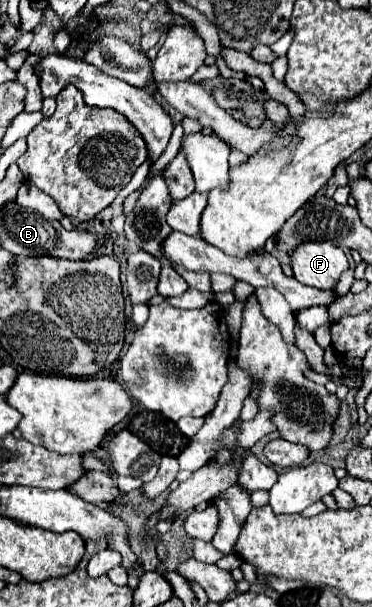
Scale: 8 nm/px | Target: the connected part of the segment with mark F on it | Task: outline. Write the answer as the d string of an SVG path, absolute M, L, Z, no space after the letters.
M312 241L290 255L294 277L310 287L334 289L340 275L350 267L344 251L330 241Z

